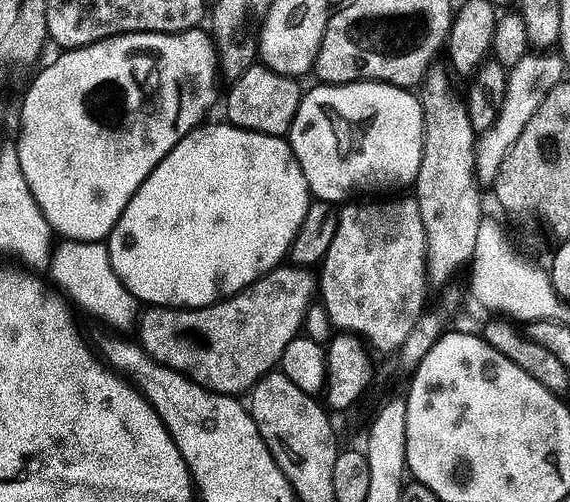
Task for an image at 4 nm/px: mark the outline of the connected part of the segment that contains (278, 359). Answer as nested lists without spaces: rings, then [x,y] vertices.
[[[272,273],[260,279],[259,282],[255,282],[248,290],[244,290],[242,293],[226,299],[225,302],[215,302],[213,306],[204,306],[201,310],[190,310],[187,308],[149,309],[138,322],[138,331],[140,330],[140,338],[138,337],[139,345],[144,347],[144,351],[154,361],[161,362],[163,366],[168,366],[172,370],[177,370],[179,374],[186,375],[191,382],[197,382],[199,386],[203,386],[206,390],[211,390],[214,394],[226,394],[229,396],[247,395],[261,378],[269,377],[273,373],[271,370],[276,370],[281,365],[283,353],[286,352],[286,348],[290,347],[291,342],[296,338],[290,332],[290,326],[288,326],[288,332],[282,332],[284,324],[282,326],[276,324],[276,338],[274,338],[274,294],[270,296],[270,282],[274,282],[274,275]]]

